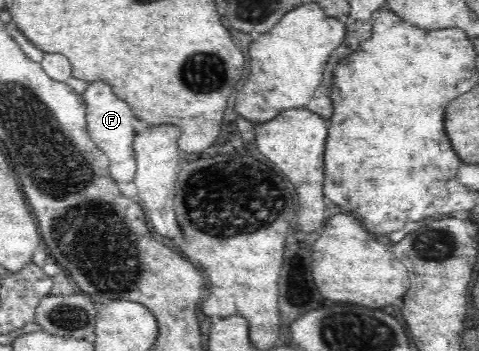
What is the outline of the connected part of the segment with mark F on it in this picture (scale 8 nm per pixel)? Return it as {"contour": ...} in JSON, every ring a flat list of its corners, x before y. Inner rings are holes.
{"contour":[[97,79,90,82,83,92,87,103,87,127,92,141,99,150,108,158,112,178,117,182,120,193,126,198,133,198,137,195,137,186,133,182,136,174,137,159,134,151,135,134,132,123,136,116,133,114,130,105,124,102,112,92,112,88,103,80],[122,182,132,182,132,186,120,186],[124,190,136,190,136,194,124,194]]}

